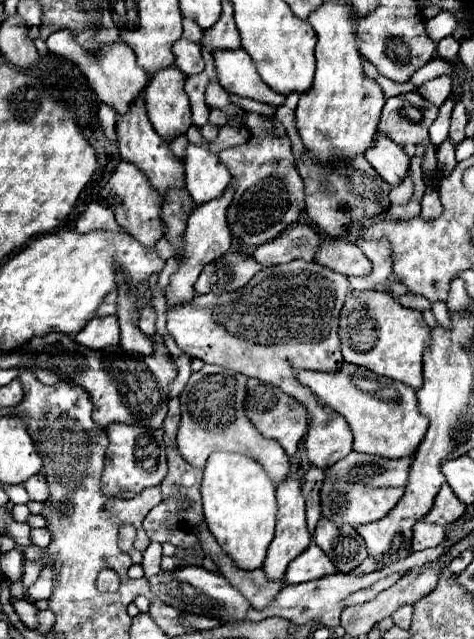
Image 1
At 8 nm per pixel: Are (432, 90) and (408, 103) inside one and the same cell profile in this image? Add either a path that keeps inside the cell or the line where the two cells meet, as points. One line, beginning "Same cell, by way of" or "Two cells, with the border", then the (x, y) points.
Two cells, with the border (418, 92), (426, 100), (428, 100), (428, 102), (432, 102), (434, 106), (439, 107)

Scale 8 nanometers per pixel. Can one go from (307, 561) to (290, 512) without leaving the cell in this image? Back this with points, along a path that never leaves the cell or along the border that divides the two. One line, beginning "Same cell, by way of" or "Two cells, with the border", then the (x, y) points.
Two cells, with the border (283, 581), (290, 562), (302, 554), (311, 544), (312, 540)

